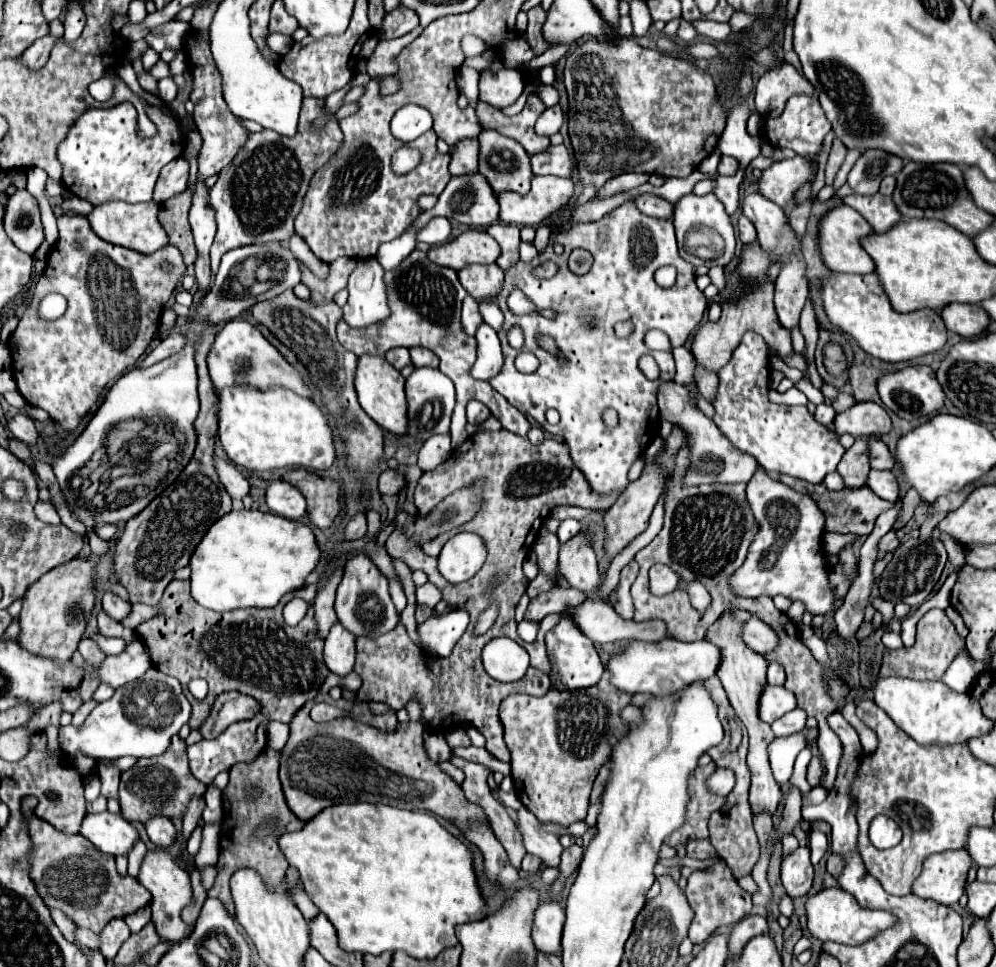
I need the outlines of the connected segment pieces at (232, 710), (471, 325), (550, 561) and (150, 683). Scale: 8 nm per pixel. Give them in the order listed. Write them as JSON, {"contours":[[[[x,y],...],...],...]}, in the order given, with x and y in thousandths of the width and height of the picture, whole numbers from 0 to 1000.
{"contours":[[[[224,716],[218,720],[218,732],[212,734],[210,743],[202,749],[200,757],[204,763],[216,763],[224,757],[224,753],[254,743],[260,736],[260,728],[246,718],[240,716]]],[[[469,306],[465,310],[465,325],[463,325],[463,337],[465,337],[467,345],[469,347],[477,347],[477,341],[479,341],[479,337],[483,333],[485,333],[485,329],[483,329],[483,325],[479,321],[479,310]]],[[[545,544],[541,548],[541,556],[537,558],[537,565],[535,565],[535,571],[541,577],[541,589],[559,596],[559,573],[561,573],[561,567],[563,567],[563,563],[561,563],[559,552],[551,550],[549,544]]],[[[152,691],[142,703],[126,707],[115,714],[113,722],[97,728],[81,751],[63,751],[59,755],[61,776],[69,782],[81,778],[93,786],[113,786],[121,782],[152,784],[168,776],[172,761],[190,747],[192,728],[186,722],[182,707]]]]}

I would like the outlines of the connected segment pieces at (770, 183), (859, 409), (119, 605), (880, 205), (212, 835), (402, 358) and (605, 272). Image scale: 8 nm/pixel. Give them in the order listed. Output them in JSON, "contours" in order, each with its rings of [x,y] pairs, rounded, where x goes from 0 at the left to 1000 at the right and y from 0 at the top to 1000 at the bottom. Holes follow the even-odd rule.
{"contours":[[[[804,161],[778,168],[764,178],[764,184],[760,186],[762,201],[778,209],[786,217],[792,217],[798,196],[816,184],[816,174],[818,172]]],[[[860,416],[852,424],[840,428],[838,436],[838,449],[854,449],[858,453],[862,451],[887,451],[891,449],[897,438],[889,422],[885,422],[879,416]]],[[[103,614],[103,631],[115,639],[115,641],[123,641],[126,637],[130,637],[132,633],[132,625],[126,623],[121,616],[117,614]]],[[[854,201],[846,205],[846,211],[858,215],[874,232],[877,240],[889,240],[905,228],[905,221],[895,209],[895,205],[887,201],[877,201],[877,203]]],[[[222,848],[204,854],[204,873],[202,873],[200,883],[196,885],[198,898],[218,893],[218,887],[220,887],[220,858],[222,858]]],[[[393,360],[389,366],[387,366],[389,374],[399,381],[399,383],[405,383],[407,378],[413,376],[413,370],[411,370],[411,362],[409,360]]],[[[628,209],[599,230],[575,230],[565,240],[553,240],[549,256],[533,271],[521,269],[517,275],[507,279],[507,292],[505,300],[499,304],[499,314],[507,325],[507,333],[501,341],[507,374],[501,387],[489,395],[519,424],[537,432],[545,445],[571,461],[573,476],[585,488],[597,511],[623,511],[632,503],[630,488],[638,474],[644,472],[662,447],[662,395],[676,393],[678,389],[676,366],[652,362],[648,358],[648,345],[662,339],[672,347],[676,360],[686,358],[710,319],[706,302],[698,296],[696,273],[688,271],[680,261],[676,230],[648,223],[634,209]],[[557,250],[567,254],[563,265],[555,261]],[[577,254],[591,259],[597,267],[593,281],[587,285],[577,285],[569,277],[571,261]],[[545,269],[555,269],[561,275],[561,281],[553,290],[541,290],[533,283],[533,277]],[[668,273],[680,277],[680,292],[674,298],[664,298],[656,290],[658,279]],[[517,296],[521,296],[539,319],[555,321],[557,329],[545,329],[541,325],[513,325],[507,314],[507,306],[511,306]],[[628,331],[634,331],[638,341],[630,350],[619,350],[615,339],[619,333]],[[519,335],[527,343],[525,364],[533,364],[541,370],[541,381],[535,387],[523,387],[517,381],[517,368],[521,362],[515,362],[507,352],[507,343]],[[541,345],[557,352],[561,366],[569,372],[567,376],[561,368],[549,364],[539,354]],[[648,366],[658,370],[664,383],[662,393],[652,393],[642,383],[642,370]],[[549,422],[557,422],[563,428],[563,436],[559,441],[553,441],[547,434]],[[609,422],[619,424],[621,430],[621,436],[615,443],[605,436],[605,426]]]]}

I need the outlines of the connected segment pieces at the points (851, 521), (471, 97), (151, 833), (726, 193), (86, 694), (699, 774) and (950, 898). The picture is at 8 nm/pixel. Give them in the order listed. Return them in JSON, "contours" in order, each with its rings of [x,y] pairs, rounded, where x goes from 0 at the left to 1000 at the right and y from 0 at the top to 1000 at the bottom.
{"contours":[[[[778,492],[782,498],[794,503],[796,507],[802,507],[806,511],[812,511],[820,523],[830,532],[830,544],[828,544],[828,550],[840,550],[840,552],[862,552],[862,554],[870,554],[874,552],[877,544],[879,544],[879,538],[885,529],[893,527],[897,521],[891,519],[891,517],[885,517],[881,511],[874,511],[874,507],[870,503],[864,503],[864,505],[846,505],[842,509],[834,509],[830,507],[826,501],[818,501],[814,503],[812,498],[806,498],[802,494],[794,494],[794,492]]],[[[464,67],[461,70],[460,77],[461,77],[459,78],[460,93],[471,103],[472,110],[477,112],[481,104],[480,86],[482,75],[474,70]]],[[[154,844],[146,850],[146,858],[148,858],[148,865],[152,867],[152,871],[160,877],[168,877],[176,871],[176,865],[178,865],[178,858],[174,854],[174,850],[168,846],[168,844]]],[[[742,172],[738,182],[720,182],[716,201],[724,207],[730,221],[736,221],[742,215],[742,190],[748,182],[748,172]]],[[[87,697],[87,705],[83,705],[83,707],[81,707],[81,714],[79,714],[81,724],[83,724],[83,726],[91,724],[91,722],[93,722],[93,716],[97,714],[97,709],[99,709],[99,703],[97,703],[93,697]]],[[[716,788],[712,792],[702,792],[698,796],[698,802],[692,813],[694,829],[690,834],[690,850],[688,850],[686,858],[680,858],[678,862],[674,862],[668,869],[668,873],[682,875],[682,873],[692,873],[694,869],[712,867],[712,846],[714,846],[716,838],[724,838],[730,829],[730,823],[716,821],[710,813],[710,805],[716,798],[718,798]]],[[[953,879],[937,883],[927,891],[923,908],[917,912],[917,925],[949,937],[957,937],[967,927],[973,896],[977,893],[971,879]]]]}

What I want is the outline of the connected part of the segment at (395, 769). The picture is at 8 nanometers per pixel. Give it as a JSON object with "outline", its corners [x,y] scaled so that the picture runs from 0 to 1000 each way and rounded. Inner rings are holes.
{"outline":[[[412,724],[409,734],[411,747],[401,747],[395,757],[377,755],[354,743],[336,743],[318,749],[310,743],[314,726],[292,745],[292,761],[282,776],[280,805],[288,834],[304,850],[320,842],[324,836],[344,829],[383,829],[397,836],[429,838],[453,848],[459,854],[469,850],[489,850],[481,834],[467,827],[463,813],[437,790],[427,771],[427,752],[421,747],[419,724]],[[330,761],[330,763],[326,763]],[[308,769],[344,769],[344,771],[308,771]]]}

